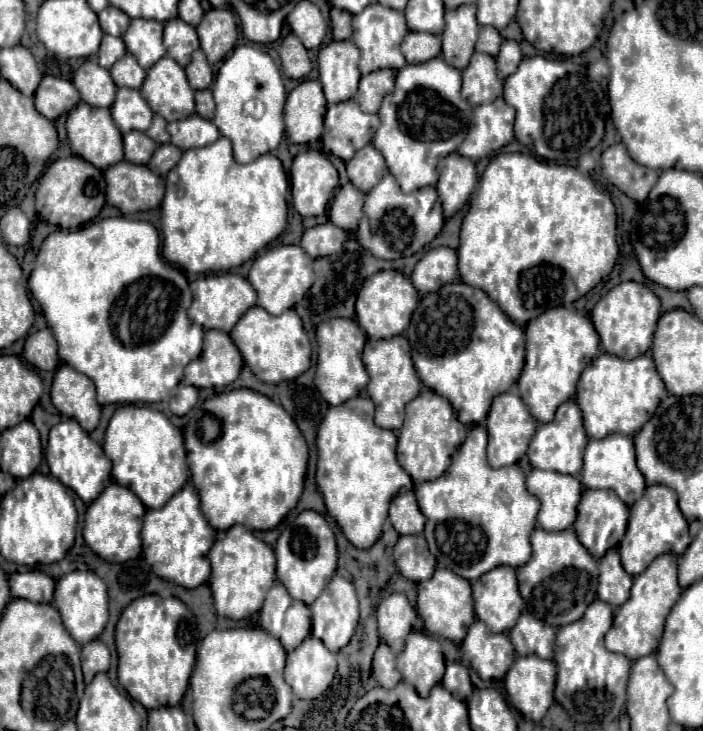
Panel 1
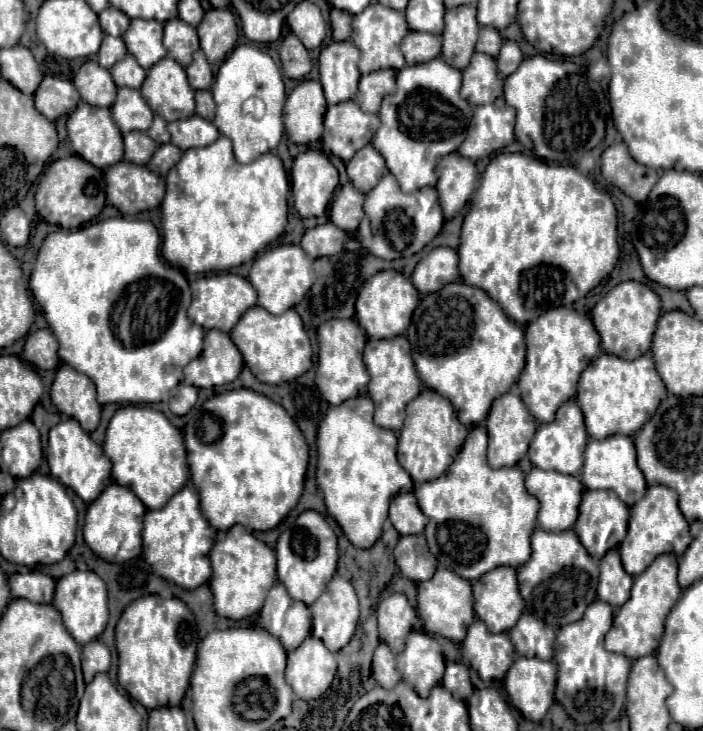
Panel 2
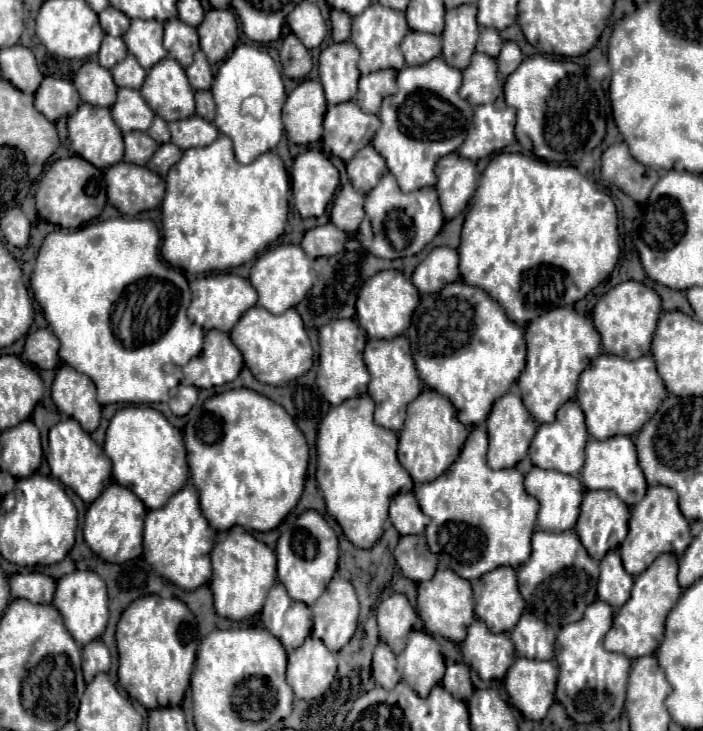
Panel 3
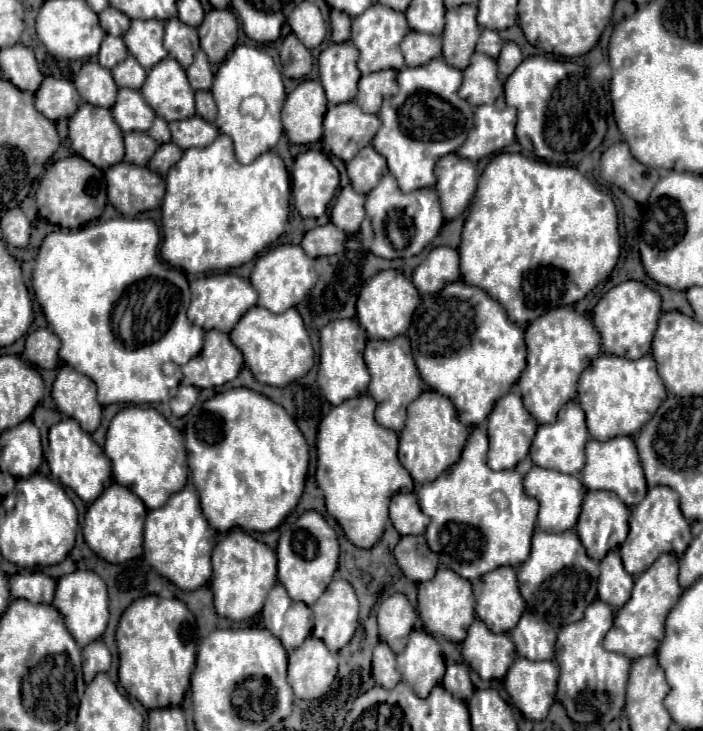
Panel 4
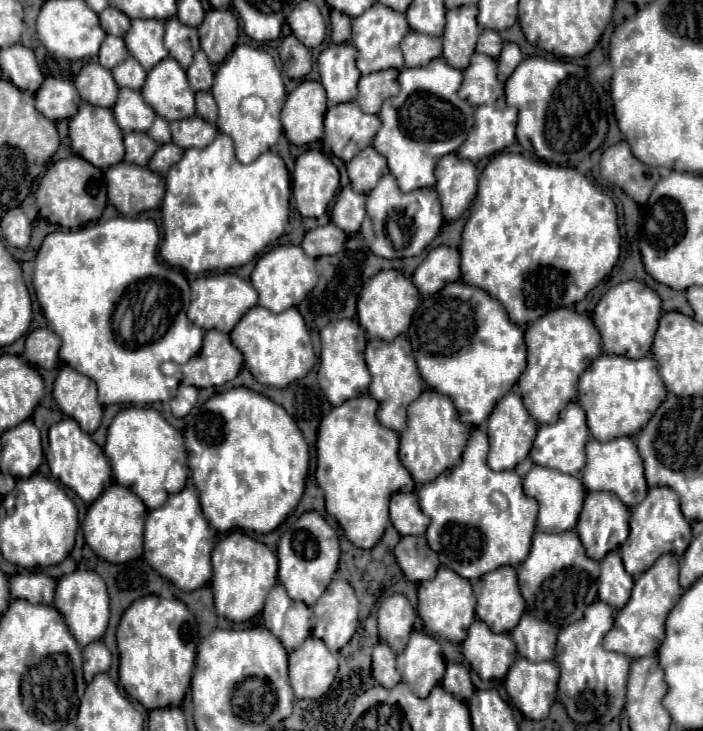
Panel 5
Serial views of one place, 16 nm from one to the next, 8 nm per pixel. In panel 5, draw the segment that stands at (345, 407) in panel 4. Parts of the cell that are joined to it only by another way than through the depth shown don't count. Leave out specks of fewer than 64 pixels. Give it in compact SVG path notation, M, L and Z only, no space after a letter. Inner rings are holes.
M358 396L330 410L318 428L318 468L316 482L324 490L325 507L330 516L338 520L346 538L358 548L372 548L384 534L388 522L388 504L392 494L402 488L414 488L412 476L398 460L398 432L384 428L376 420L376 400L372 396Z

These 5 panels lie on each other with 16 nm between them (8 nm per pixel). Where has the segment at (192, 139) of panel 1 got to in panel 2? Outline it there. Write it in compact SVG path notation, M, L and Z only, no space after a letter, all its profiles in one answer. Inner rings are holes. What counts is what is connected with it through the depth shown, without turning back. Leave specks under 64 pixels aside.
M198 114L184 118L184 120L170 122L168 132L172 136L172 144L176 144L180 150L208 146L220 136L218 128L210 120L204 120Z

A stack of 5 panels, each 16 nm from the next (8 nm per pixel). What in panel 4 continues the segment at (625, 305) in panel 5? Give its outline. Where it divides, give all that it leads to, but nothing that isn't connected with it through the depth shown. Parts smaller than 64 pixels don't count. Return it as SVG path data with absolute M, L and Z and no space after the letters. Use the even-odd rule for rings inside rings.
M628 280L628 282L622 282L618 286L610 288L600 298L600 302L594 306L594 312L592 312L596 330L602 336L604 352L624 356L628 360L646 356L650 352L650 344L654 338L654 330L656 330L660 312L662 312L660 296L642 282Z

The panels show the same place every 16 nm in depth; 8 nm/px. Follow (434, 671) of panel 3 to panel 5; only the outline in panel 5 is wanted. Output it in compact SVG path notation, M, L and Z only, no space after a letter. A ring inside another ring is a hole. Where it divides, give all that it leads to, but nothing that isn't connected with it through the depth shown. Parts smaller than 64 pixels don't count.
M412 632L404 652L398 656L402 682L406 682L418 698L426 698L444 678L444 658L440 644L426 632Z

